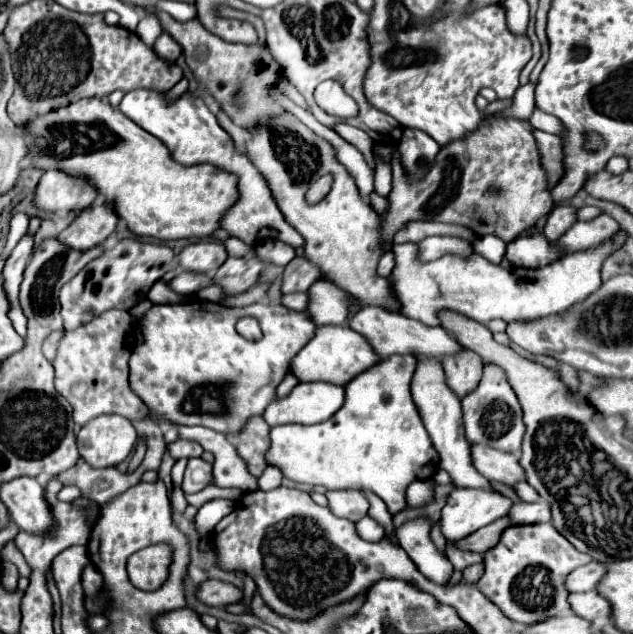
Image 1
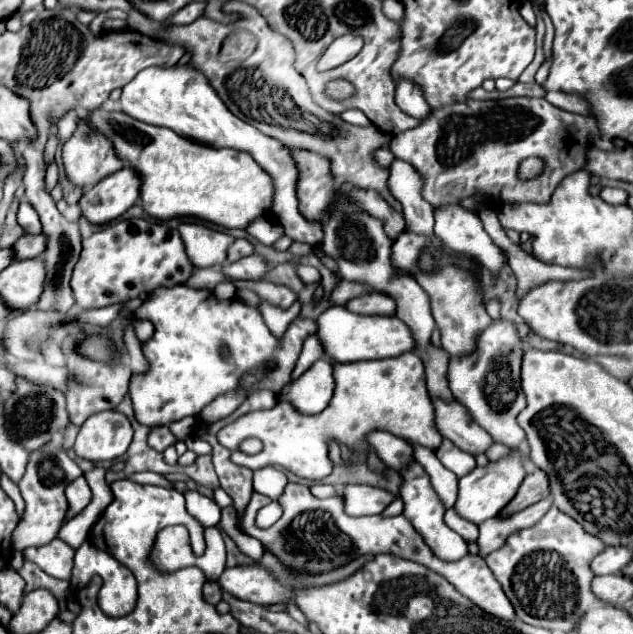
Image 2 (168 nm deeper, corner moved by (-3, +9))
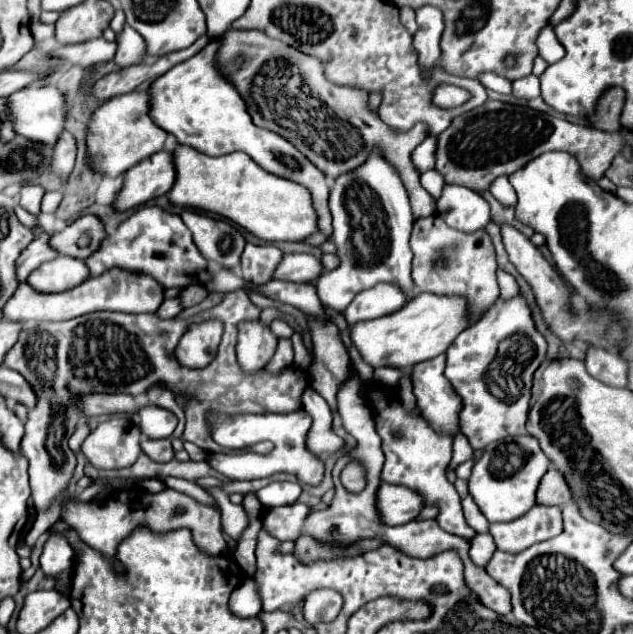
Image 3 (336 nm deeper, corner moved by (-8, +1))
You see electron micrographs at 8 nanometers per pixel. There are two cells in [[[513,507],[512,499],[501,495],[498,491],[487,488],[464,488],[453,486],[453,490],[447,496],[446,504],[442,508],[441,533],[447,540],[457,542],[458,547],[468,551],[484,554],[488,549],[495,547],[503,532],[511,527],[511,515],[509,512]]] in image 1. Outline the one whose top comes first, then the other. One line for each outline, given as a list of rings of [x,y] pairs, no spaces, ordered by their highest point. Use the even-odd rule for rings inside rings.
[[[453,486],[453,490],[447,496],[446,504],[441,510],[441,533],[446,537],[445,539],[457,542],[468,537],[474,531],[478,531],[481,527],[488,526],[495,519],[509,515],[512,507],[512,499],[493,489]]]
[[[504,515],[500,519],[495,519],[488,526],[481,527],[478,531],[468,535],[468,537],[457,541],[458,547],[484,554],[488,549],[498,544],[500,536],[508,527],[511,527],[511,524],[511,515]]]

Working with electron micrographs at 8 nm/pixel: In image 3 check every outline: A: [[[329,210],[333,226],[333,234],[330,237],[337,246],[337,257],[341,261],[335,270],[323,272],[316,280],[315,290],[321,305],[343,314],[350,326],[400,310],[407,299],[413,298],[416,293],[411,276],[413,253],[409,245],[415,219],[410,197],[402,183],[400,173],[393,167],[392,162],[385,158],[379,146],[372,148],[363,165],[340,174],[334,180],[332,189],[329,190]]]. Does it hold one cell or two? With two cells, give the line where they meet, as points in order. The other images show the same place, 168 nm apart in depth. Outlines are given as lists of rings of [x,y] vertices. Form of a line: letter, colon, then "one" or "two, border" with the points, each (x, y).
A: two, border (407, 298), (394, 282), (380, 281), (362, 289), (345, 307), (344, 314)

